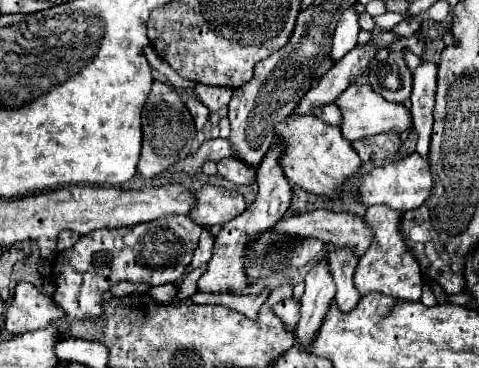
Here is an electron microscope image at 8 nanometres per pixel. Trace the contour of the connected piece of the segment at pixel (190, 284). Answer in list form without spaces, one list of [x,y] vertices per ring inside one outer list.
[[[207,265],[205,267],[199,267],[199,269],[193,269],[193,271],[189,271],[187,273],[187,277],[177,285],[177,293],[175,293],[175,297],[169,301],[169,303],[177,303],[177,301],[185,301],[187,297],[191,297],[195,291],[197,291],[197,287],[195,287],[195,283],[197,283],[197,279],[201,277],[201,273],[207,269]]]

